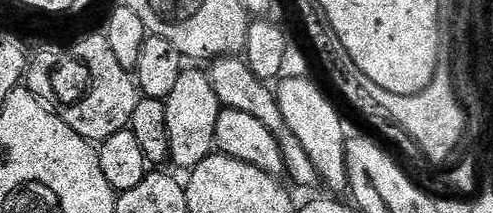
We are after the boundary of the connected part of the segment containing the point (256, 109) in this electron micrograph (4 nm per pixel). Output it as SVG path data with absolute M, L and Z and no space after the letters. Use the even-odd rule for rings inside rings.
M241 54L219 55L210 65L208 74L212 81L212 89L216 89L216 97L223 108L240 109L240 113L249 113L252 117L256 117L256 121L264 121L264 125L268 125L268 129L280 145L280 153L284 157L286 166L285 174L290 175L291 181L298 187L319 186L320 180L316 173L316 165L312 165L312 157L308 157L308 153L304 153L300 141L296 141L296 133L292 133L292 129L288 129L288 125L284 121L284 113L280 113L277 94L271 88L269 91L266 88L269 86L263 80L258 79L256 73L252 73L245 58Z

